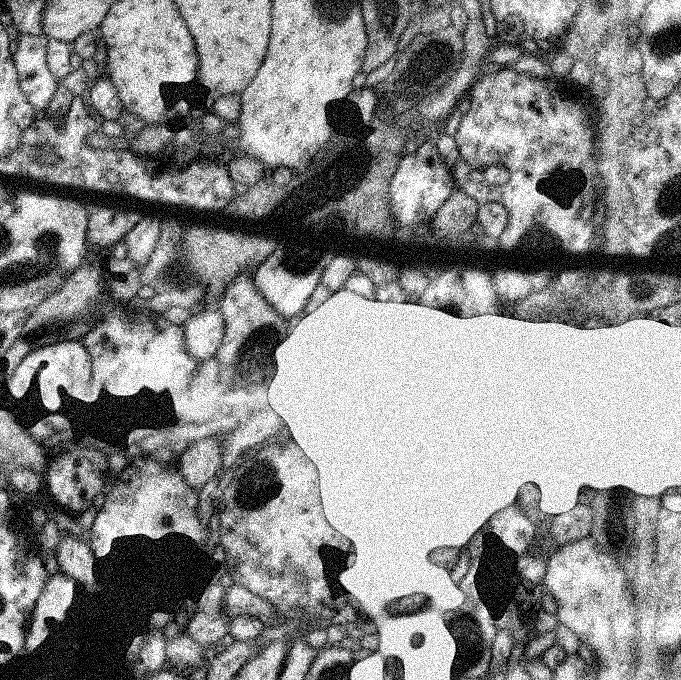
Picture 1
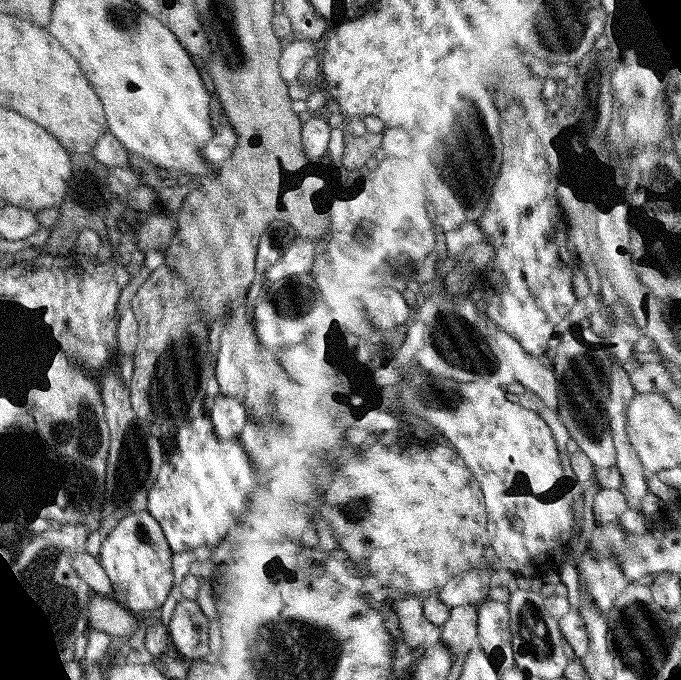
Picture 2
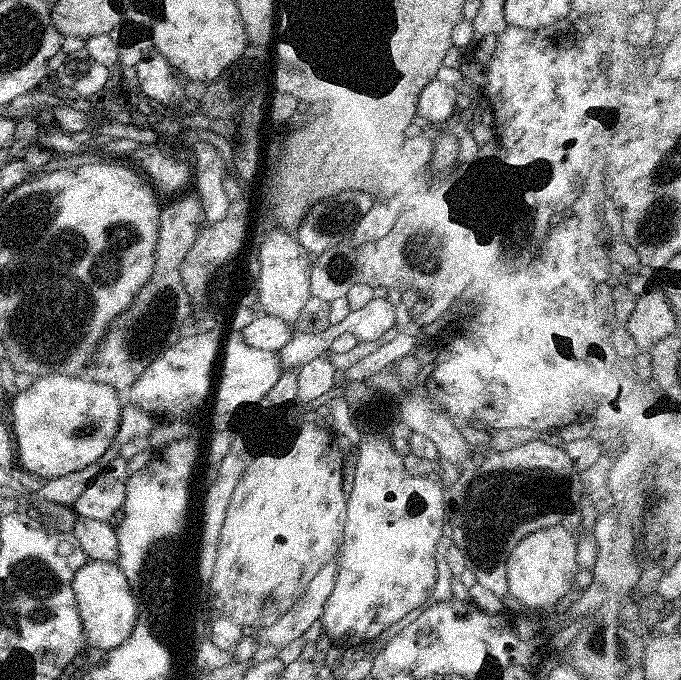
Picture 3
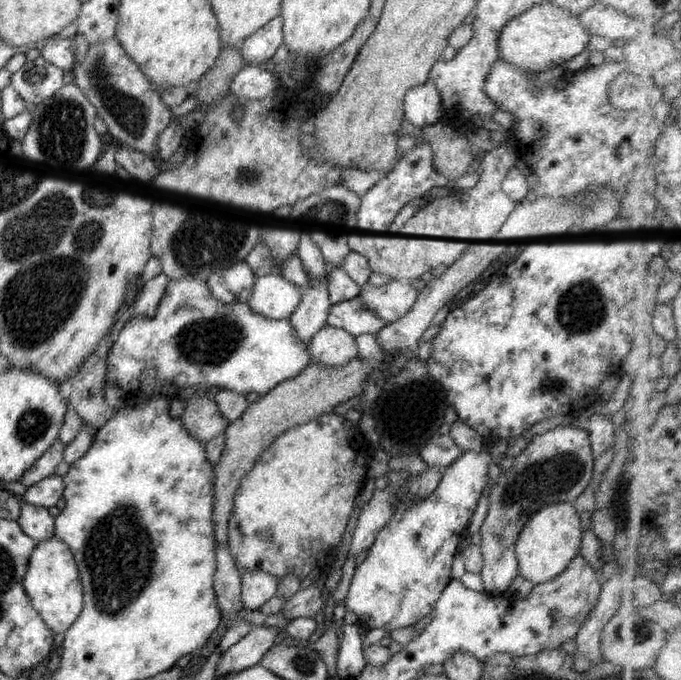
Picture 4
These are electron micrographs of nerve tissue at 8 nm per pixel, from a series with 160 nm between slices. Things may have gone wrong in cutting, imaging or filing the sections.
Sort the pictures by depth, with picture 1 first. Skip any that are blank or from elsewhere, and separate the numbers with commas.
1, 2, 3, 4

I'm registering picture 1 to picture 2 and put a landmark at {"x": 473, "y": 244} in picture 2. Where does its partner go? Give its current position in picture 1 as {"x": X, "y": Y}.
{"x": 506, "y": 285}

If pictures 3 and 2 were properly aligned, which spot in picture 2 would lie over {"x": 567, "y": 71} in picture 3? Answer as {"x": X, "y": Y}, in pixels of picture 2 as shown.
{"x": 399, "y": 21}

